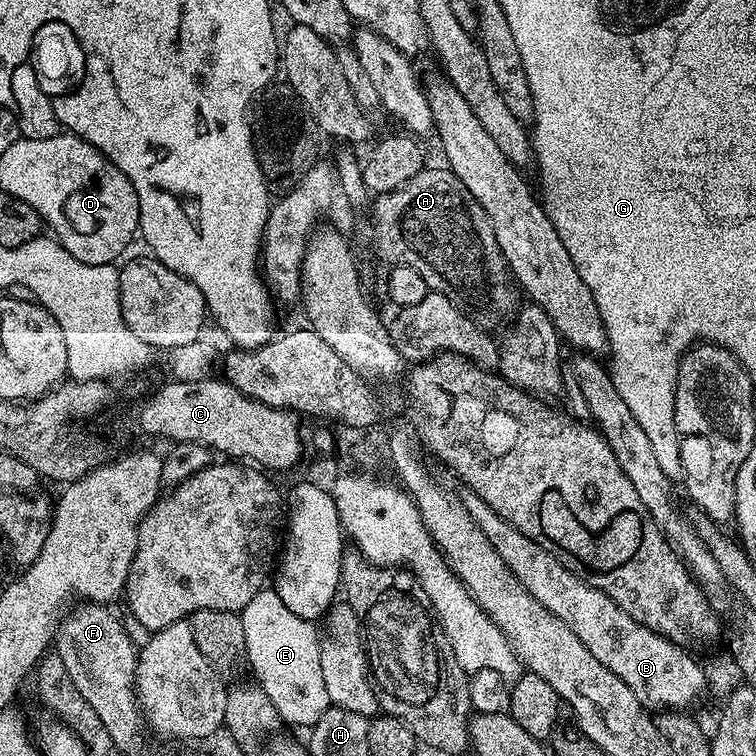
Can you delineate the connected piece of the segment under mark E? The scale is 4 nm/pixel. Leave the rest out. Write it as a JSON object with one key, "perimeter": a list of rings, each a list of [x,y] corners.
{"perimeter":[[[266,586],[254,594],[254,598],[250,598],[242,619],[247,661],[254,664],[259,676],[258,683],[274,702],[274,708],[278,710],[283,723],[316,724],[330,706],[326,681],[322,678],[321,633],[317,625],[290,610],[272,586]]]}

